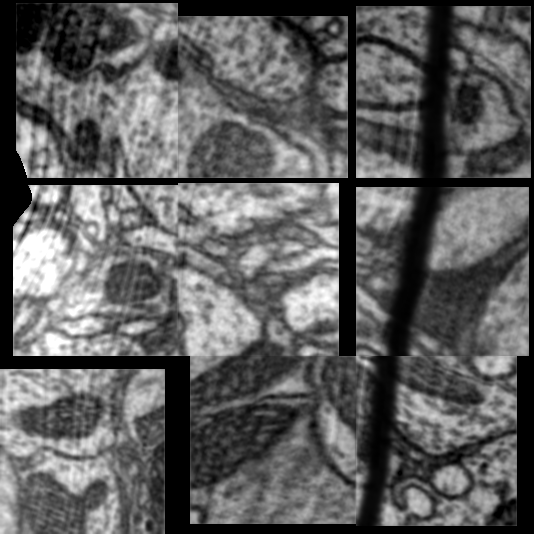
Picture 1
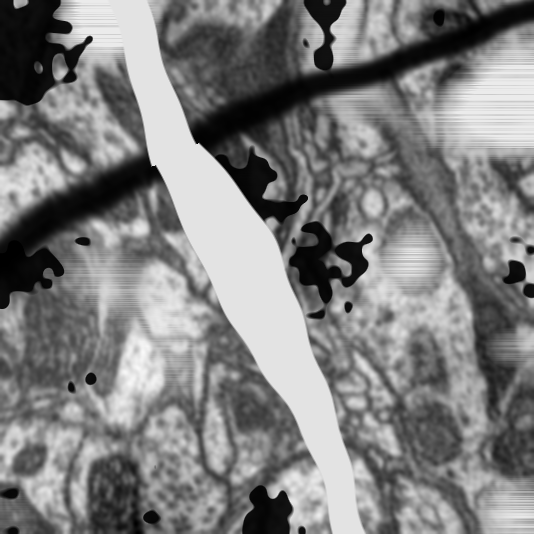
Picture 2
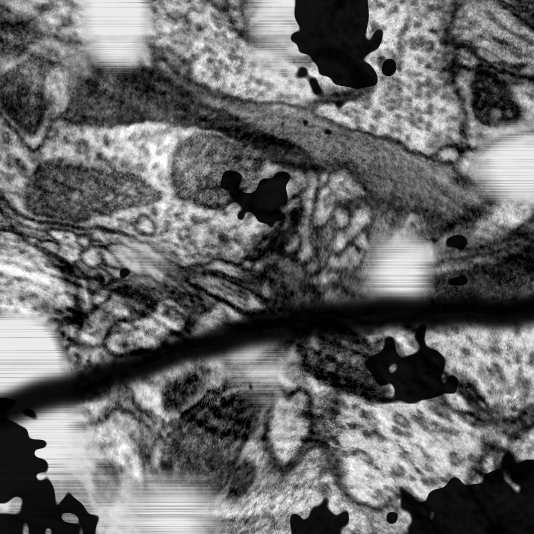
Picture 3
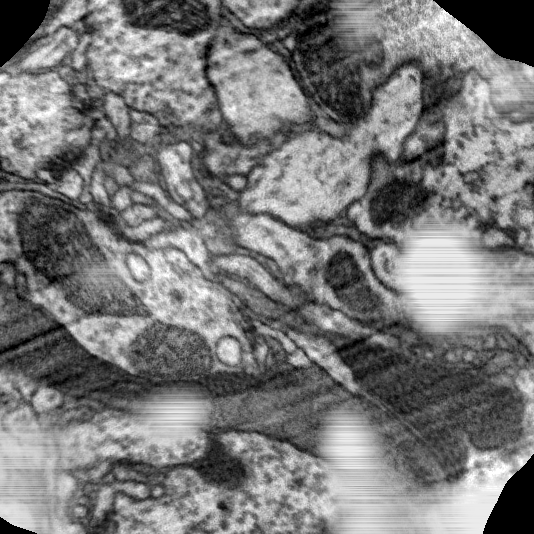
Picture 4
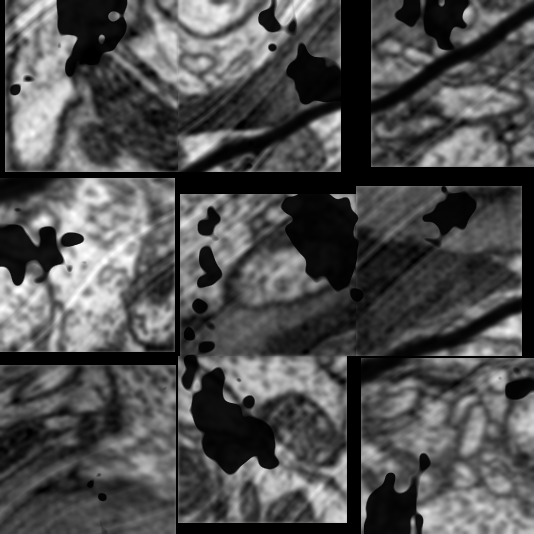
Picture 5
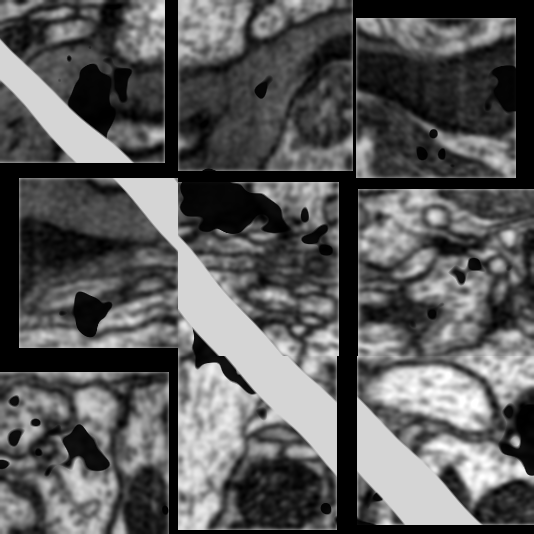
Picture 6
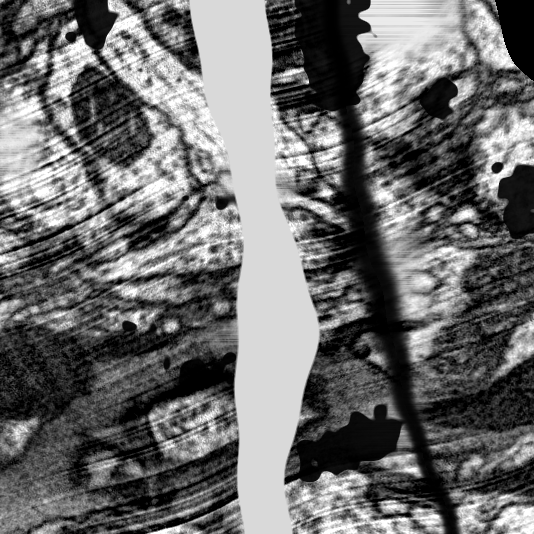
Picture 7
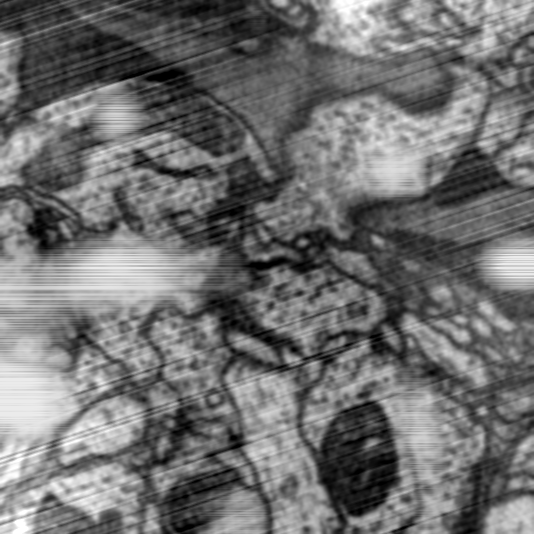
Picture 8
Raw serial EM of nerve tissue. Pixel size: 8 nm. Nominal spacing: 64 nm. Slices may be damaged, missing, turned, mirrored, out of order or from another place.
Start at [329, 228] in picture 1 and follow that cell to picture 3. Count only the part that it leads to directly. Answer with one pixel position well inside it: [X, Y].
[351, 258]

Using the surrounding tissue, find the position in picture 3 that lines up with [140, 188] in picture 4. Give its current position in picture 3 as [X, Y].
[134, 285]

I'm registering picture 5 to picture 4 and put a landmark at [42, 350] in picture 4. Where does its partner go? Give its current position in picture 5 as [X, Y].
[243, 110]

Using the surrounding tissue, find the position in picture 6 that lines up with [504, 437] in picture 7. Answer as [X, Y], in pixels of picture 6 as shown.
[395, 44]

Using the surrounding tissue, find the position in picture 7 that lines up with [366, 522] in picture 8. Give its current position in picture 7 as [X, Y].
[73, 64]

